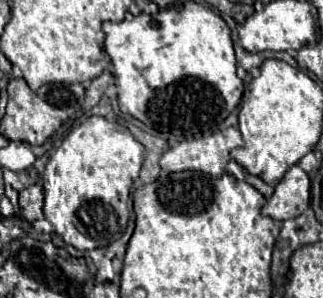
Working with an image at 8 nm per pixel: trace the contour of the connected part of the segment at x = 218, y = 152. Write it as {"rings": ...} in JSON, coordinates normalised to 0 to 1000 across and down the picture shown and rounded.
{"rings":[[[697,433],[591,466],[560,473],[548,493],[523,500],[492,554],[505,574],[622,574],[659,594],[684,594],[697,554],[715,534],[715,507],[752,487],[752,460],[740,433]]]}

